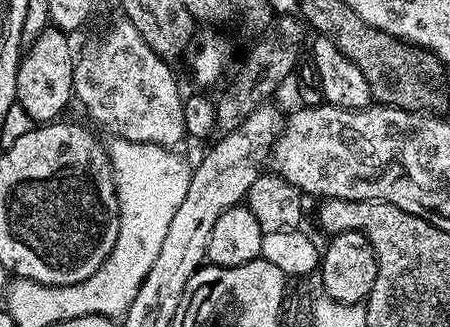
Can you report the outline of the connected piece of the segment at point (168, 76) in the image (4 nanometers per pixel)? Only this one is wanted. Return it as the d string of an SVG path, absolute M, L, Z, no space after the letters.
M122 17L119 23L110 31L110 36L98 48L86 47L77 56L74 64L74 94L73 98L82 102L82 107L103 127L111 131L111 136L127 139L132 143L154 143L157 147L173 148L174 143L187 138L184 125L184 95L178 92L178 83L174 80L174 71L167 60L161 59L136 33L130 20Z

